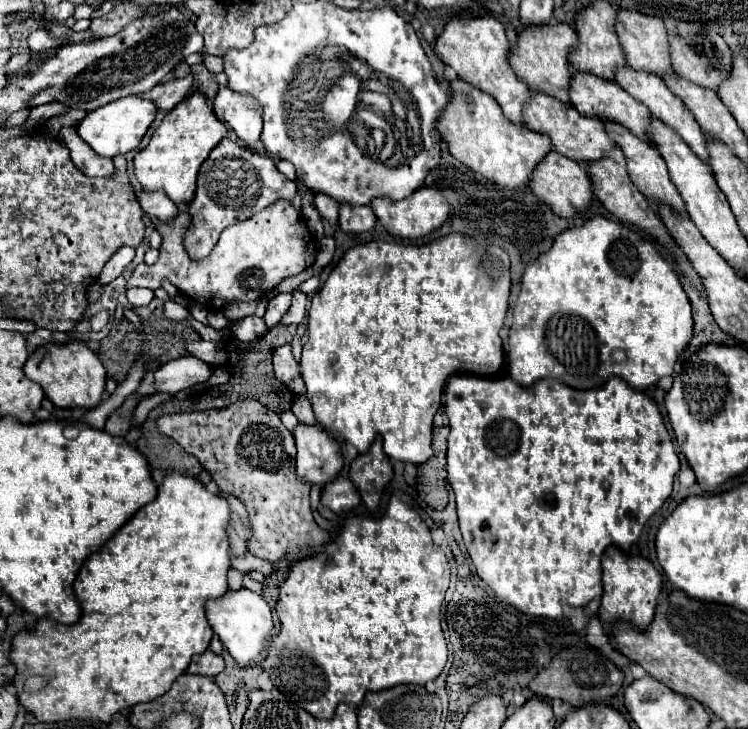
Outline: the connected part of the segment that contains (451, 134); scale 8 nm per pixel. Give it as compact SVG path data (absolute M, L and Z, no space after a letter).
M452 79L448 91L450 101L436 119L436 129L440 131L442 141L446 141L452 157L456 157L460 163L464 163L464 159L474 159L480 175L502 187L526 187L534 167L546 153L550 153L550 139L546 139L542 133L526 129L524 125L508 121L492 95L462 79Z

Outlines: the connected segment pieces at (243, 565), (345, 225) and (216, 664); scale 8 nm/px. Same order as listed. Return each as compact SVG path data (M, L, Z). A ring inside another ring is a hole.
M244 553L242 557L232 557L232 567L238 569L240 573L250 573L252 569L258 569L264 575L270 575L274 571L272 563L266 563L262 559L254 559L250 553Z
M340 203L340 227L344 231L362 233L370 231L376 225L376 215L370 205L356 207L350 203Z
M210 649L200 655L194 655L192 663L188 667L188 673L206 675L206 677L216 677L220 671L224 671L224 659L216 653L212 653Z

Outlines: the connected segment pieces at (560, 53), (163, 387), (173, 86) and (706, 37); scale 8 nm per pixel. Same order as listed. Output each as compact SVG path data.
M566 23L556 25L524 25L520 27L516 43L508 51L508 63L514 69L514 73L536 91L542 91L546 95L552 95L564 103L570 103L568 99L568 85L570 85L570 65L568 65L568 53L572 45L576 43L576 31Z
M180 357L164 363L156 371L156 391L178 393L196 383L206 383L212 377L212 365L196 357Z
M192 75L184 79L174 79L170 83L160 83L158 87L146 91L144 95L138 95L142 99L152 101L162 113L168 113L172 107L176 107L188 93L192 91Z
M664 17L664 25L668 29L670 59L672 59L674 71L678 75L702 85L702 87L716 91L718 85L722 83L722 79L726 79L730 75L730 69L732 69L732 51L724 43L724 39L716 31L706 29L704 25L694 23L694 21Z

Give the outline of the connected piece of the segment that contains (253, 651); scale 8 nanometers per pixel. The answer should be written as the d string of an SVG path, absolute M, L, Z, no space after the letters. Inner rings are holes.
M244 587L238 591L228 589L226 595L222 595L218 599L210 599L206 603L206 617L208 617L208 623L212 625L214 633L220 637L222 645L242 667L258 661L258 657L262 655L264 643L272 635L272 629L274 629L268 603L258 593L252 593Z

